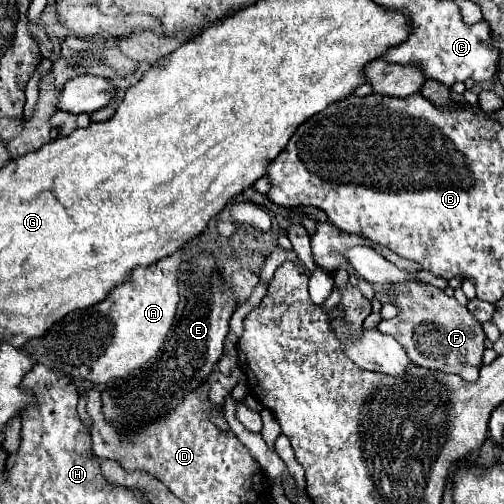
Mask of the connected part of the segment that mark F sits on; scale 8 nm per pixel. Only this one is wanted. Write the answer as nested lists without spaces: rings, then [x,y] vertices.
[[[396,283],[394,287],[396,299],[392,299],[392,303],[400,305],[402,311],[398,317],[382,321],[378,329],[386,335],[392,335],[406,349],[412,363],[418,363],[426,369],[456,373],[464,381],[478,379],[486,335],[474,315],[470,315],[470,311],[454,297],[448,297],[444,291],[432,285]]]

